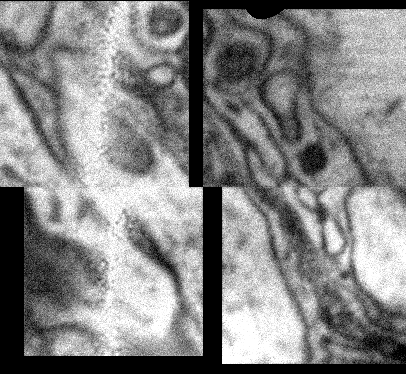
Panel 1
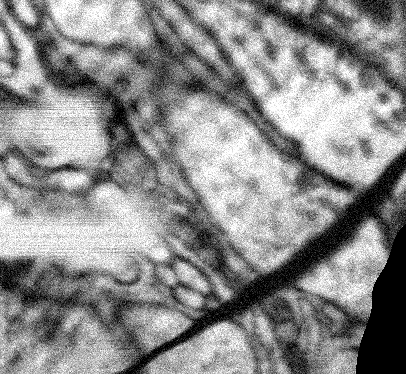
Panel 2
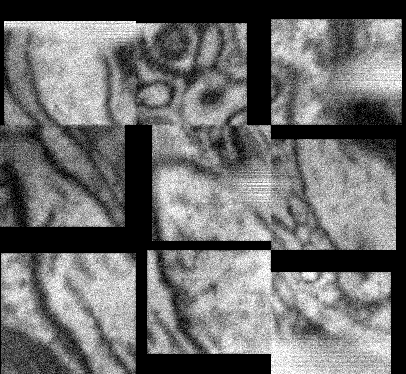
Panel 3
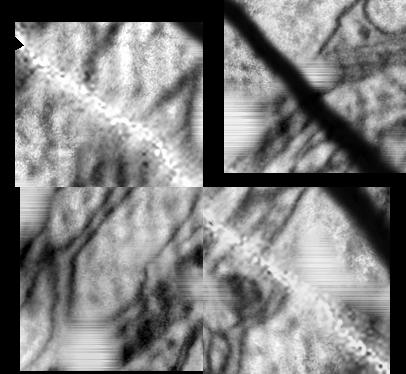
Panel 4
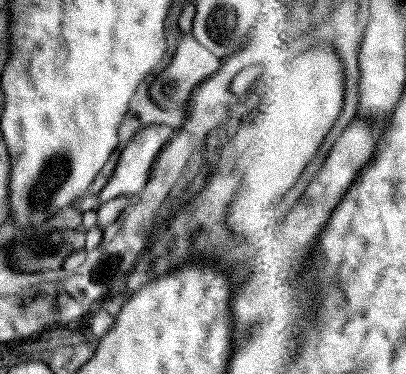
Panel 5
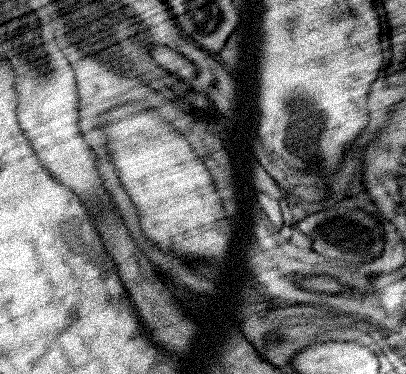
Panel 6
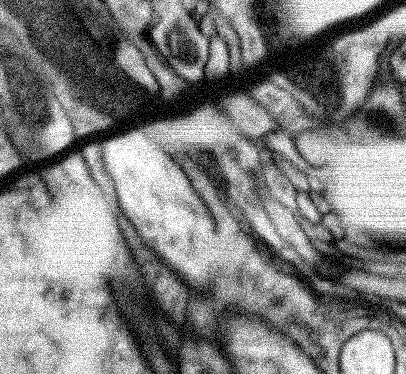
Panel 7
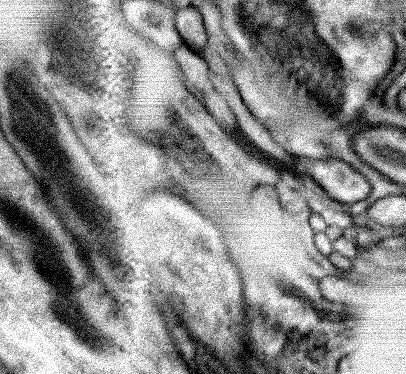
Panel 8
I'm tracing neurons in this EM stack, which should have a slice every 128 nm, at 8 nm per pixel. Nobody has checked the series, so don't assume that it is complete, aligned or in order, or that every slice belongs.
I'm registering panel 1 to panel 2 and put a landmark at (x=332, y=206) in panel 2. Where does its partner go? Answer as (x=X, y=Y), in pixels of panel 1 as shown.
(x=192, y=285)

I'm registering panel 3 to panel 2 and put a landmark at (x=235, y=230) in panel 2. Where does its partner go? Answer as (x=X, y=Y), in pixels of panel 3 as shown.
(x=239, y=201)

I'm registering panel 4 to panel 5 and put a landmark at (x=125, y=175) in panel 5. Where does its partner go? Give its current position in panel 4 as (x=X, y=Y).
(x=268, y=195)

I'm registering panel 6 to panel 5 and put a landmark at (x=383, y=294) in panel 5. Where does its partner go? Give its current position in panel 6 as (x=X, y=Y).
(x=49, y=310)

